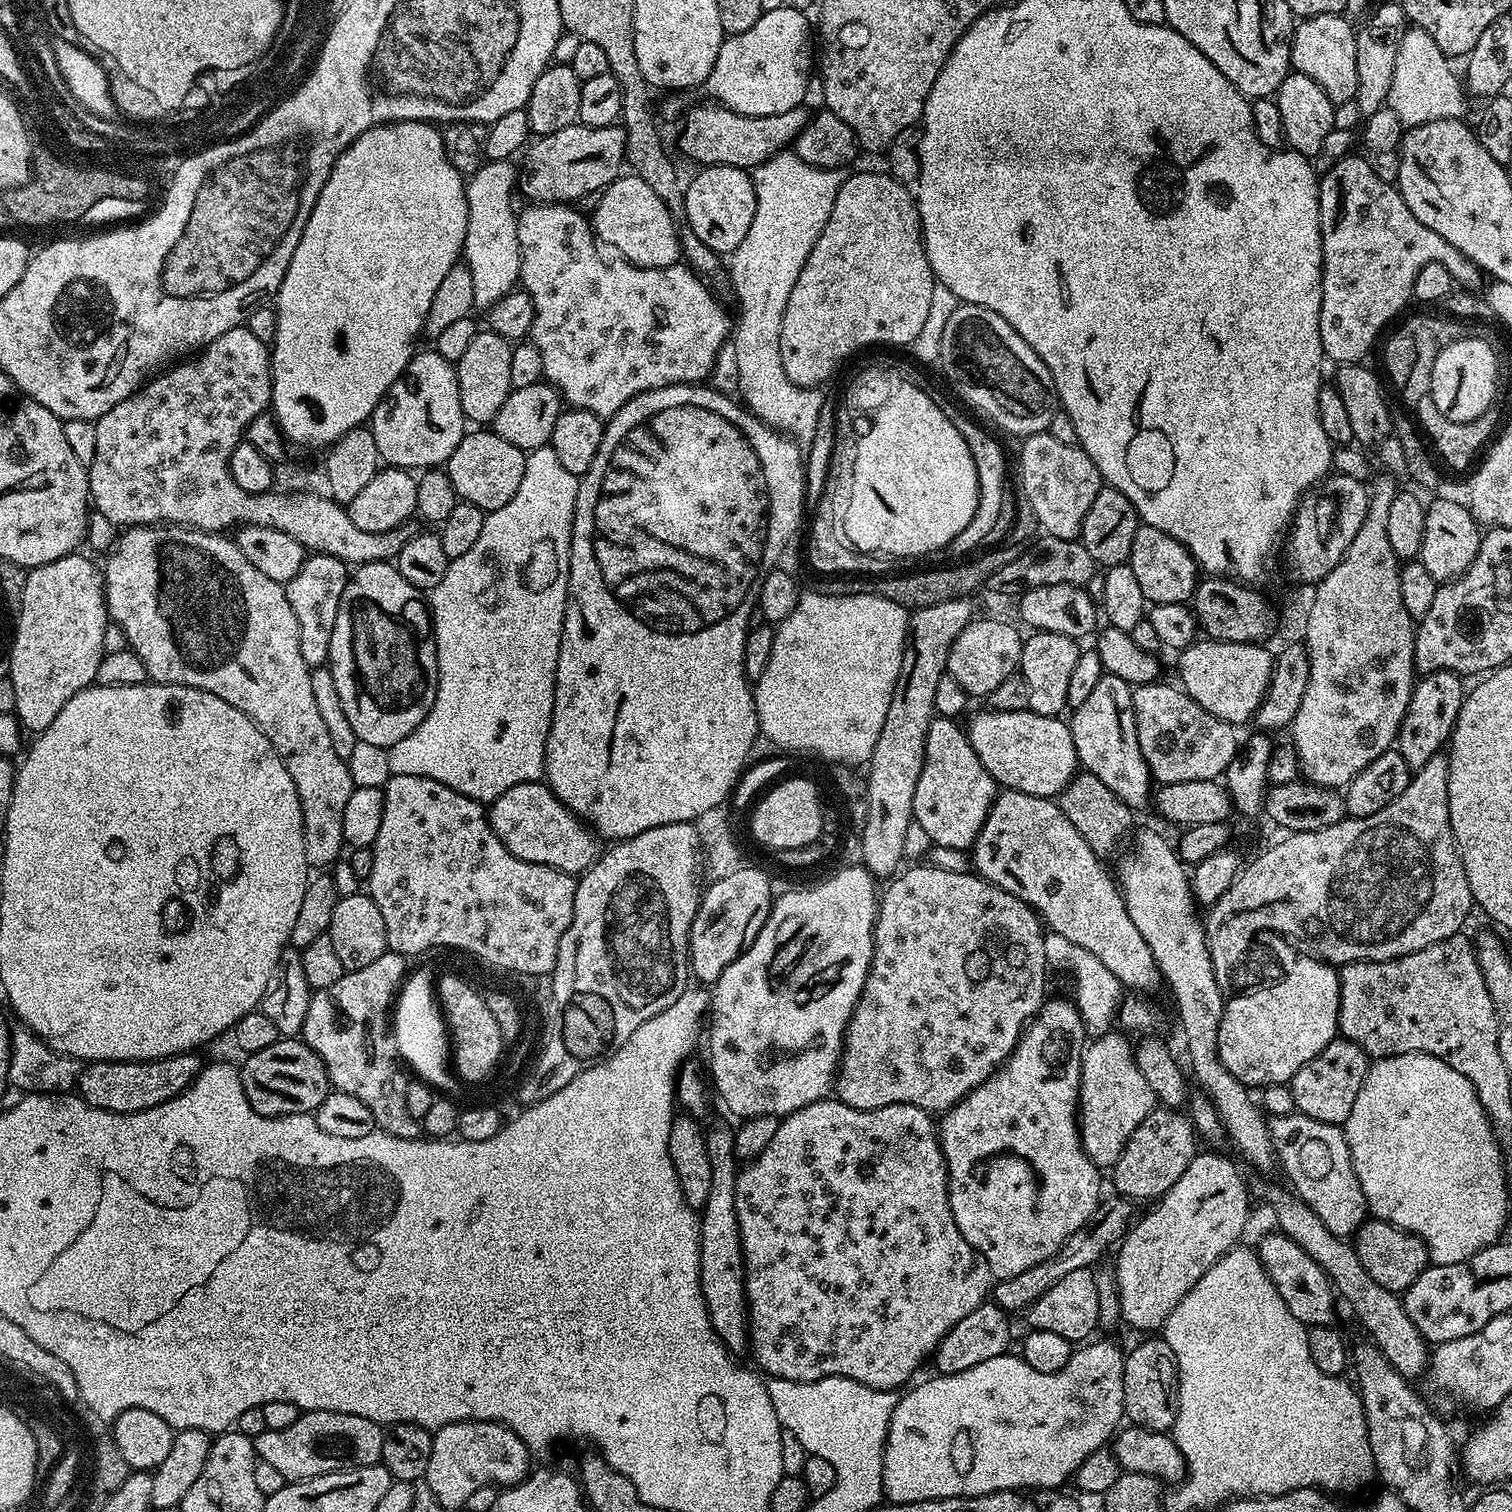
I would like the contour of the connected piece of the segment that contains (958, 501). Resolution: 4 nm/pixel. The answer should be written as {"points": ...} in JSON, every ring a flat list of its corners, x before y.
{"points":[[919,383,912,388,905,386,905,388,900,388,900,392,896,392,896,396,892,396,892,400,888,400,888,405,880,414,880,420,874,422,872,433,864,437,860,460,856,460,856,485,847,493,848,509,844,512,844,536,848,540,845,541,857,552,883,554,885,557,924,556,927,552,938,551,939,548,947,549,948,543,958,534,962,534,962,530,966,530,970,518,974,518,979,493,978,470,974,470,974,458,970,454,970,446,966,446,966,438,962,438,962,434,958,434,958,426,954,426,954,422,946,418,946,414,934,402,931,391,923,392,923,387]]}

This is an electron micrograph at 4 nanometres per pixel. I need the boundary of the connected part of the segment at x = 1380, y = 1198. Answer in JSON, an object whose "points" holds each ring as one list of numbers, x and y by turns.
{"points":[[1428,1052,1385,1056,1369,1063,1366,1082,1362,1082,1362,1090,1358,1090,1354,1110,1350,1110,1350,1118,1347,1124,1343,1125,1343,1129,1344,1137,1350,1146,1352,1165,1358,1174,1358,1182,1362,1186,1362,1194,1368,1203,1369,1213,1377,1220,1385,1220,1395,1228,1413,1232,1418,1238,1422,1238,1428,1251,1428,1259,1433,1265,1462,1262,1501,1239,1500,1231,1503,1230,1504,1219,1508,1216,1508,1184,1504,1181,1504,1160,1500,1157,1502,1149,1496,1143,1496,1136,1492,1132,1487,1114,1478,1102,1474,1086,1466,1078,1462,1078,1458,1070,1446,1066,1446,1062,1434,1058]]}

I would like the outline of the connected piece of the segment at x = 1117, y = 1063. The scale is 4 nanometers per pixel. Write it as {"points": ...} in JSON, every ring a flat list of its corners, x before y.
{"points":[[1113,1030,1104,1036,1097,1036,1085,1047,1082,1066,1080,1067,1080,1102,1078,1105,1078,1127,1080,1130,1080,1147,1101,1170,1111,1169,1118,1162,1130,1134,1146,1122,1146,1118,1158,1106,1158,1101,1150,1085,1142,1076,1142,1071,1134,1059,1134,1046,1128,1042,1129,1037]]}

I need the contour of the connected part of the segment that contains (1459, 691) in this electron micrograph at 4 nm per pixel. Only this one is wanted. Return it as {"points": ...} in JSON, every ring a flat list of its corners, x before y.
{"points":[[1438,670,1425,672,1415,681,1410,706,1406,706,1394,745,1395,751,1406,758,1409,768,1415,770,1426,766,1426,762,1441,755,1442,749,1451,741,1452,727,1456,725,1458,710,1466,695,1466,684,1464,688,1460,680,1463,679,1457,673]]}

